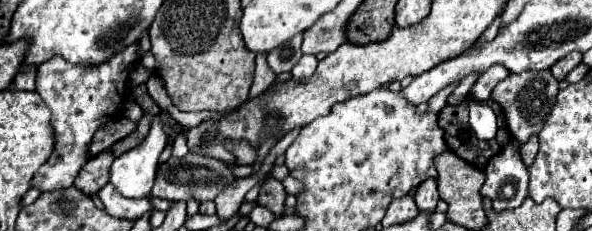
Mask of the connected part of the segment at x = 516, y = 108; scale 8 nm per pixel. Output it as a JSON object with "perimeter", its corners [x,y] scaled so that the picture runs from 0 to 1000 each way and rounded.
{"perimeter":[[[890,303],[880,320],[860,320],[853,346],[846,346],[833,381],[829,424],[846,450],[863,580],[883,623],[897,580],[910,580],[924,494],[938,450],[941,398],[944,398],[944,346],[934,338],[931,303]]]}

